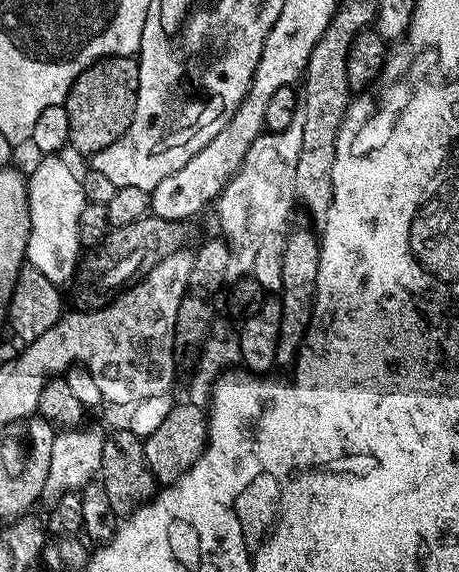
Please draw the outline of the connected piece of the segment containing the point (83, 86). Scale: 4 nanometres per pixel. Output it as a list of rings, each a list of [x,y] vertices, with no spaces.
[[[108,55],[105,59],[98,59],[89,69],[81,72],[73,81],[73,85],[67,94],[66,108],[69,113],[69,137],[71,138],[70,146],[76,147],[84,157],[90,157],[98,153],[101,149],[109,149],[109,145],[113,145],[123,134],[129,129],[129,125],[133,121],[133,113],[137,113],[137,93],[139,92],[139,60],[130,55]]]

